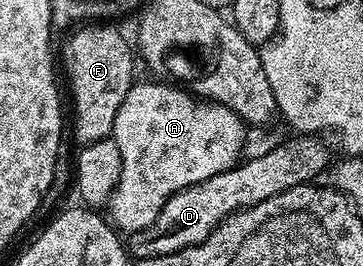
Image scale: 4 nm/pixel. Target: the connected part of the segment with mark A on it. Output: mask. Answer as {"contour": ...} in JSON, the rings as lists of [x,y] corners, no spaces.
{"contour":[[[142,80],[135,81],[134,85],[131,86],[130,91],[128,92],[128,96],[124,96],[124,104],[120,104],[120,112],[116,112],[116,120],[114,121],[114,133],[112,137],[116,144],[116,148],[120,148],[120,180],[116,184],[116,188],[113,192],[110,193],[110,201],[108,203],[108,211],[110,210],[110,214],[108,213],[108,218],[109,221],[126,236],[149,228],[156,220],[156,216],[160,216],[164,204],[176,192],[180,192],[189,186],[200,184],[212,176],[216,176],[225,170],[231,170],[234,166],[239,165],[246,145],[248,127],[246,123],[242,121],[240,116],[236,116],[236,112],[232,112],[226,106],[219,106],[209,100],[201,102],[197,97],[191,96],[185,89],[179,88],[177,85],[165,84],[160,80],[154,81],[158,82],[142,82]]]}

